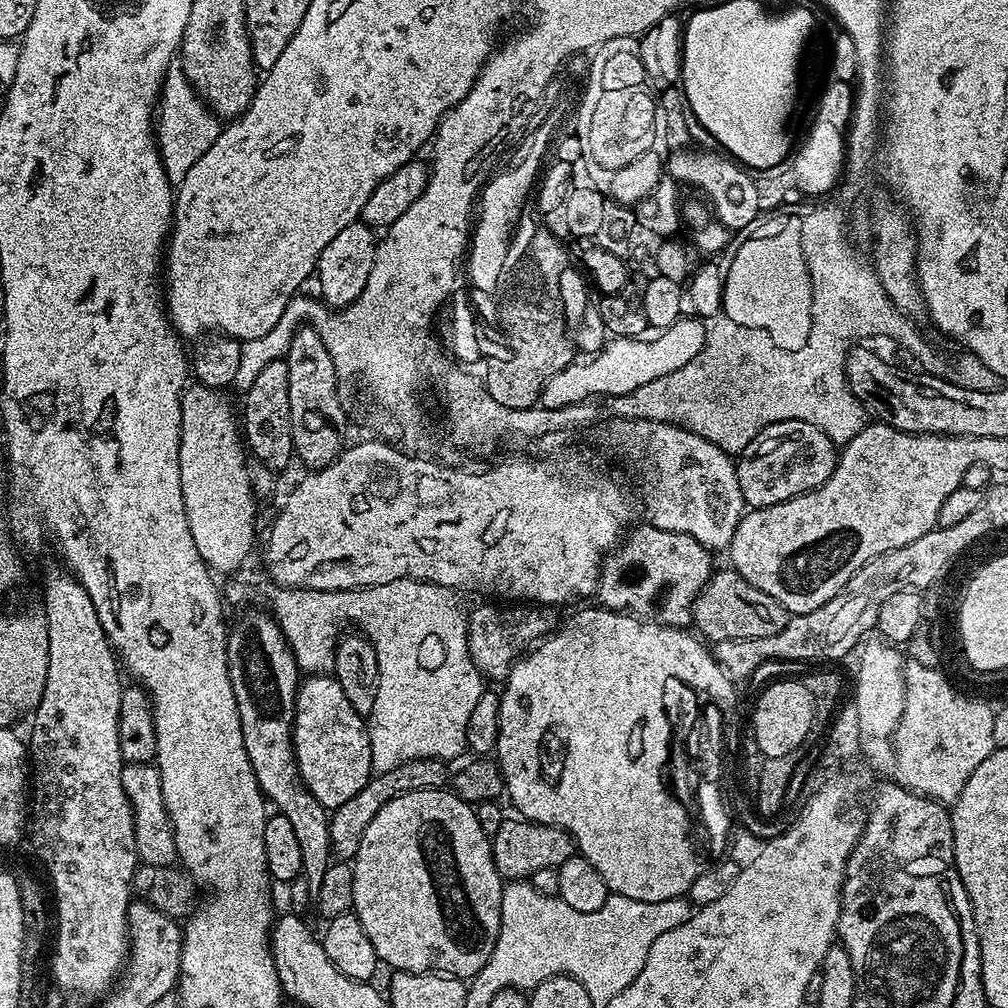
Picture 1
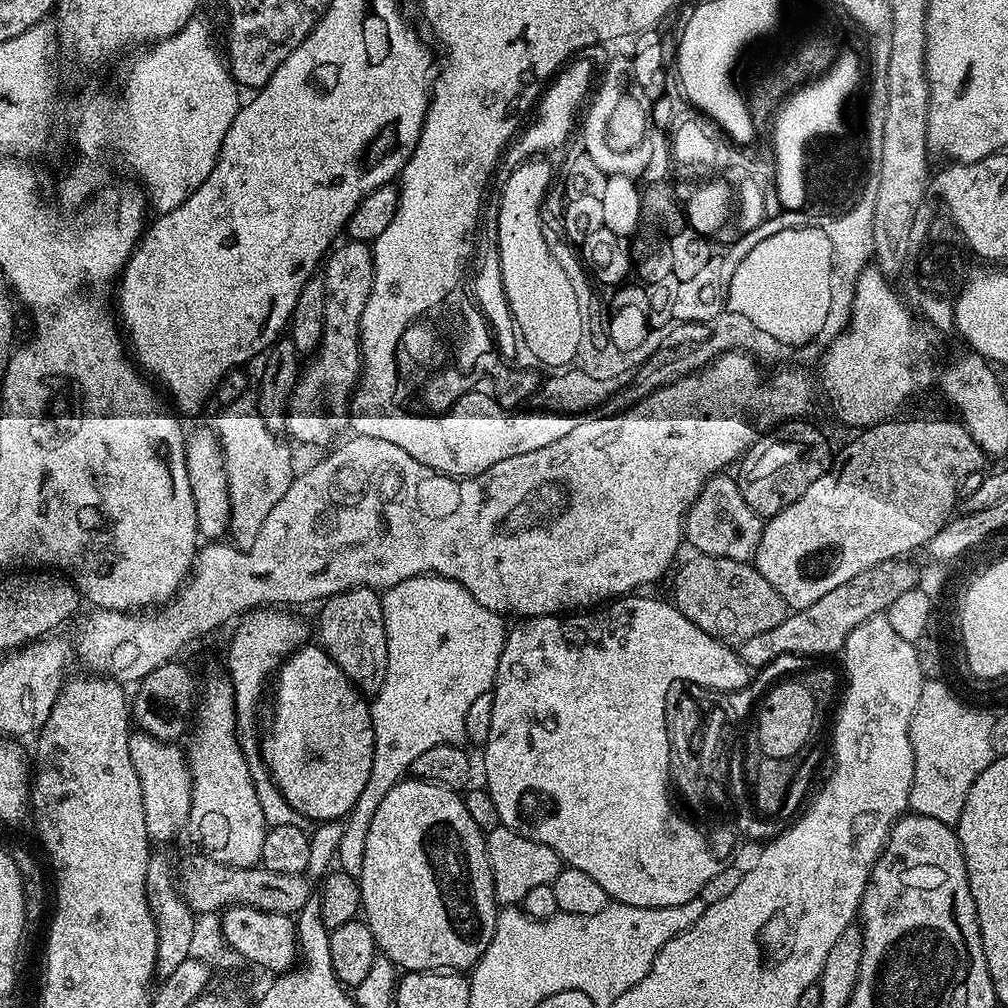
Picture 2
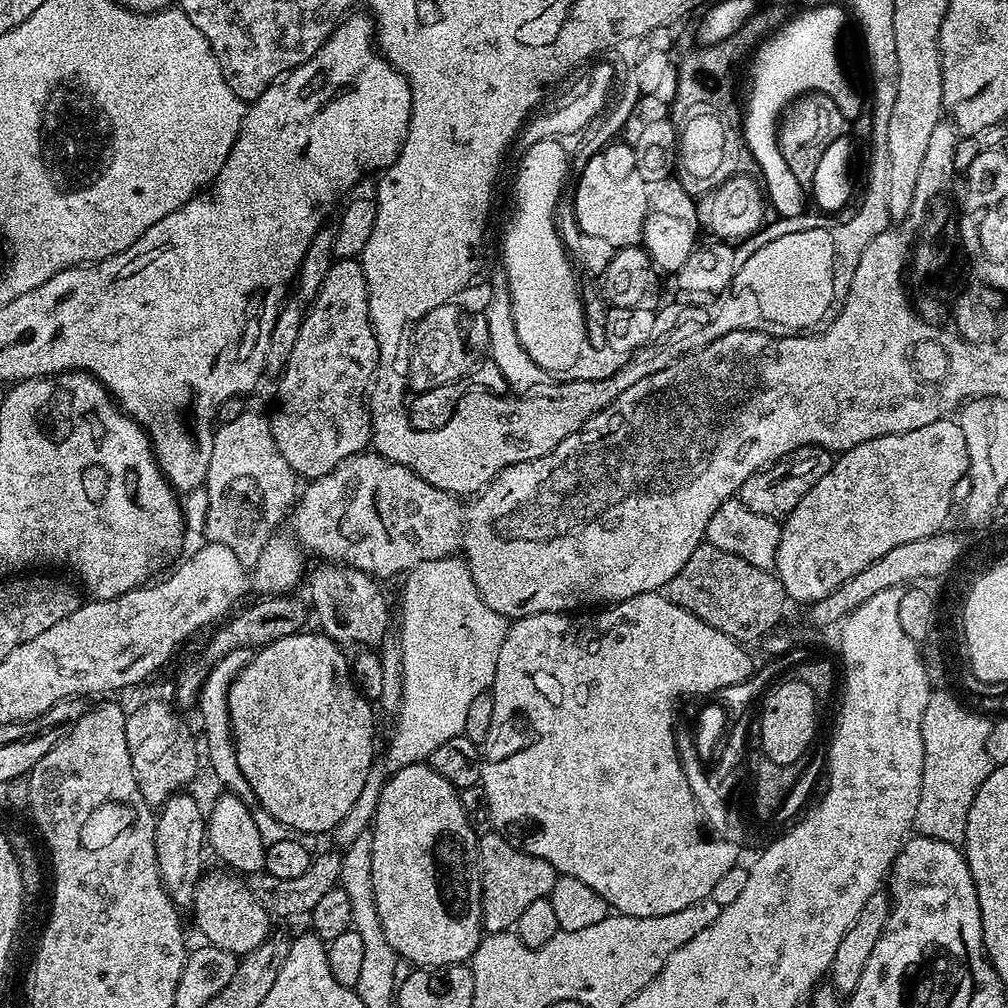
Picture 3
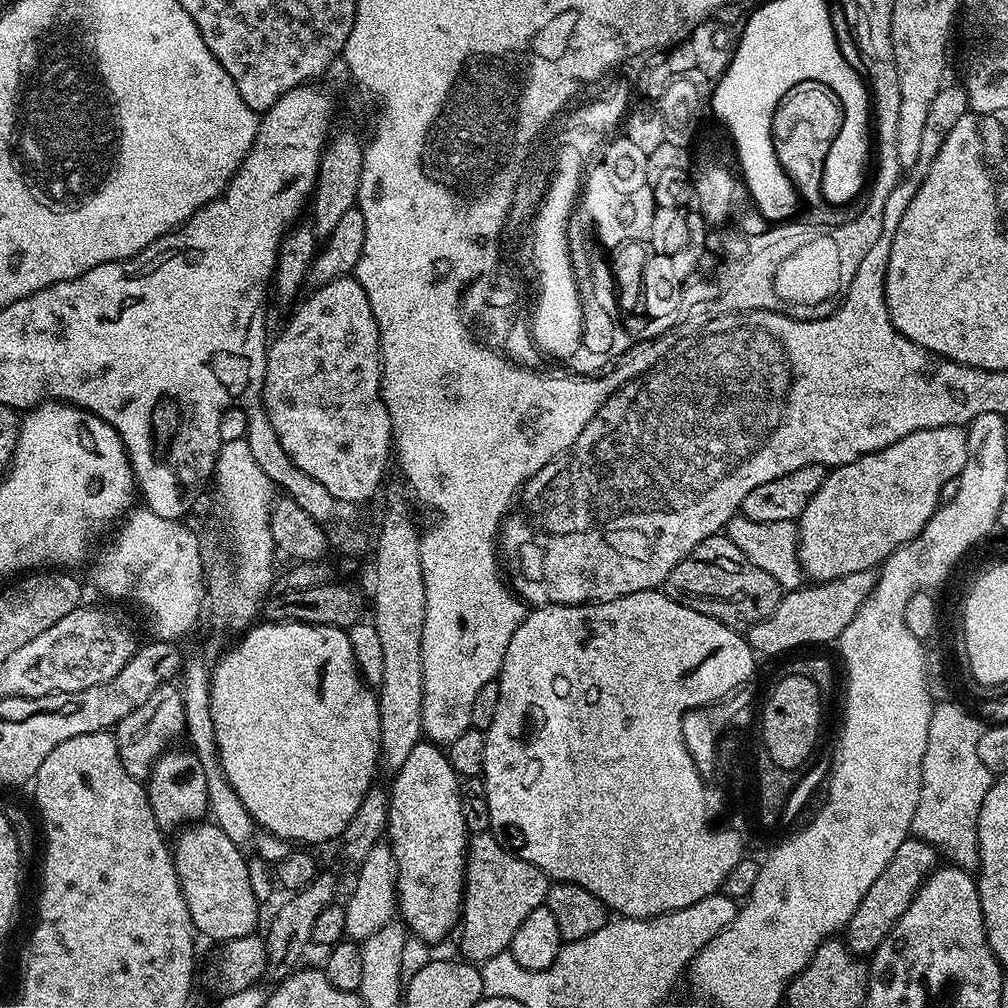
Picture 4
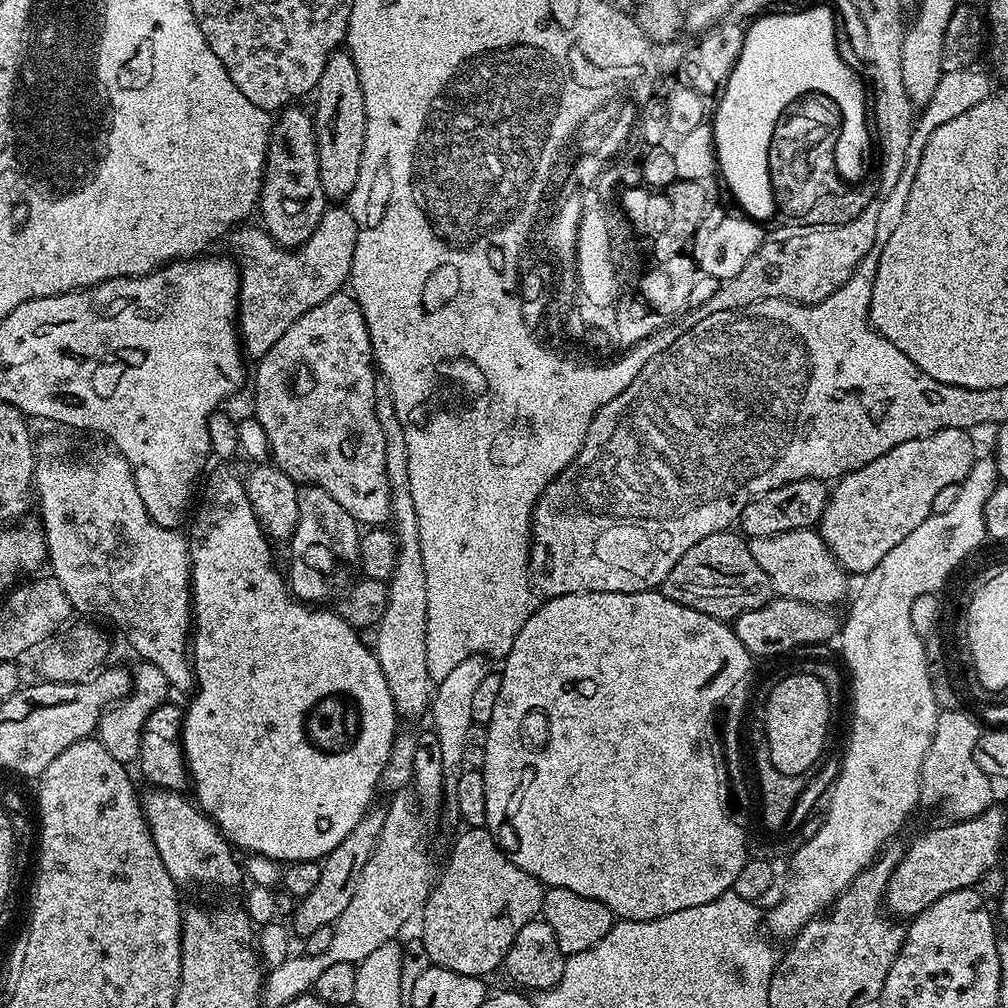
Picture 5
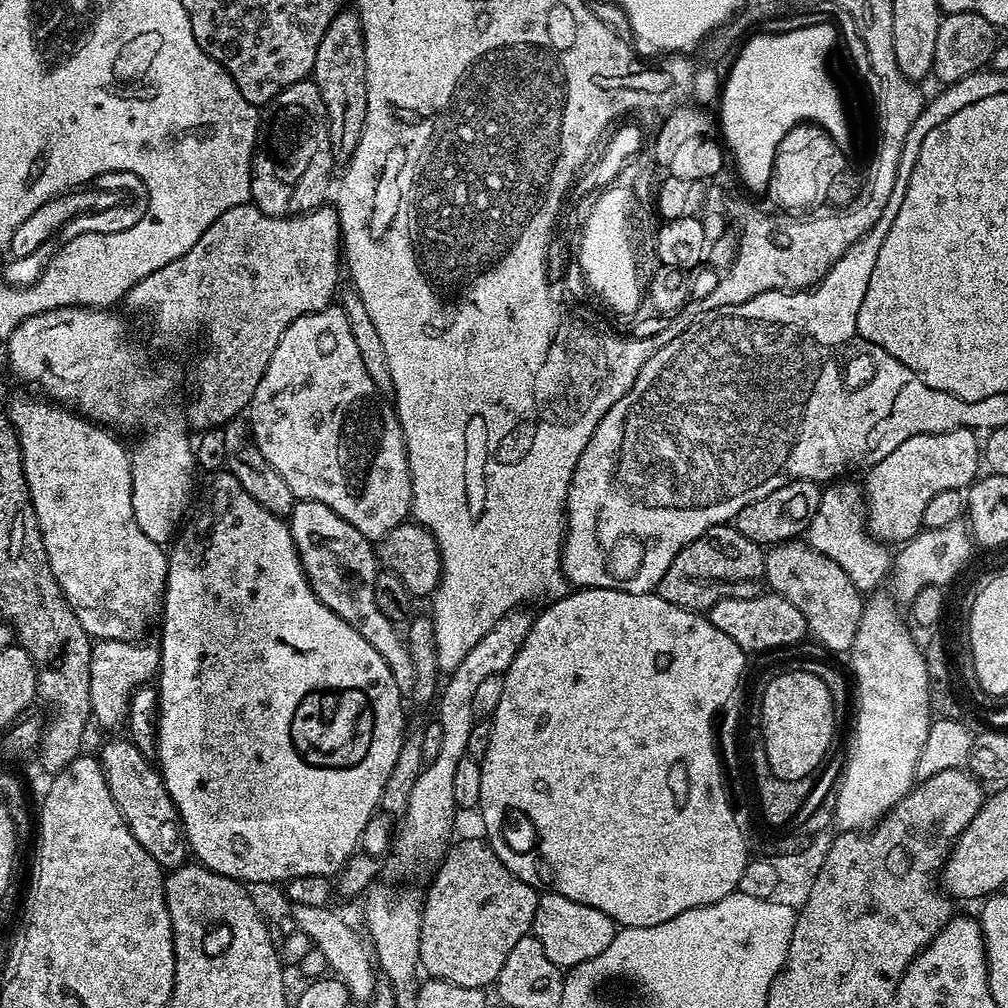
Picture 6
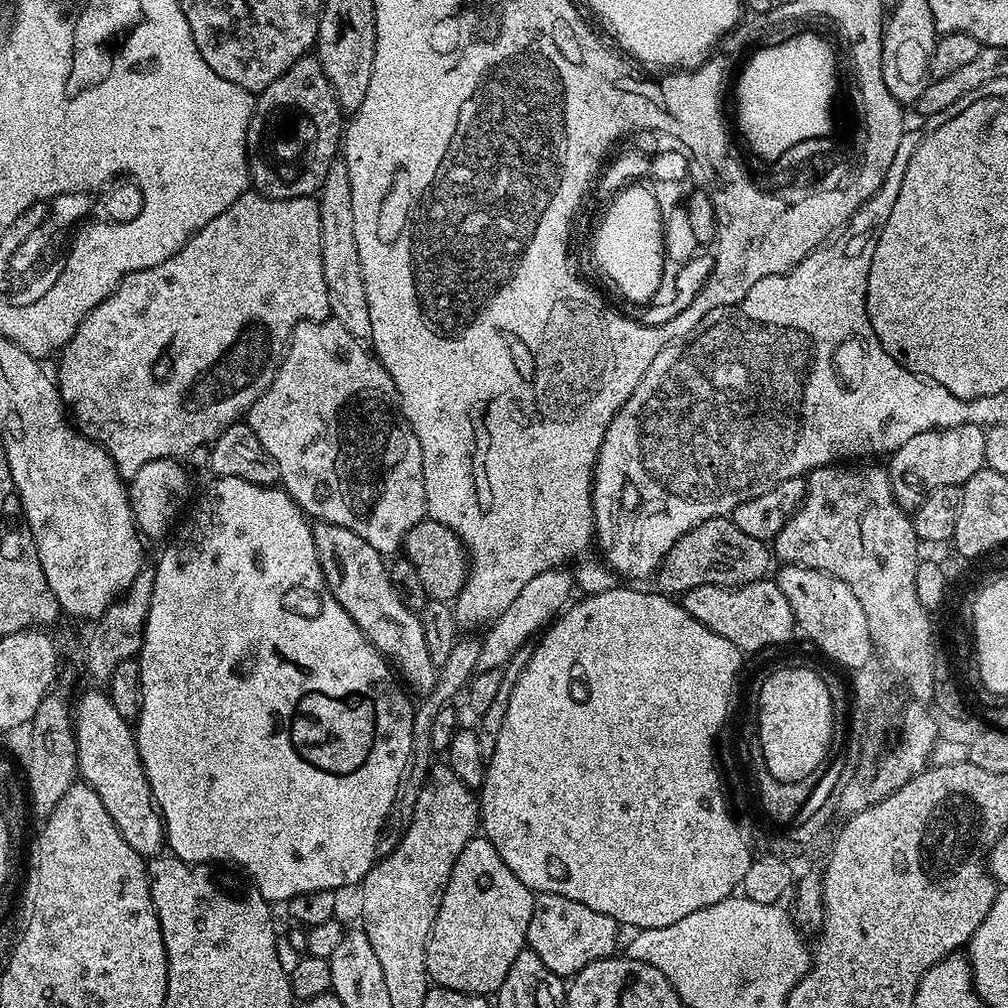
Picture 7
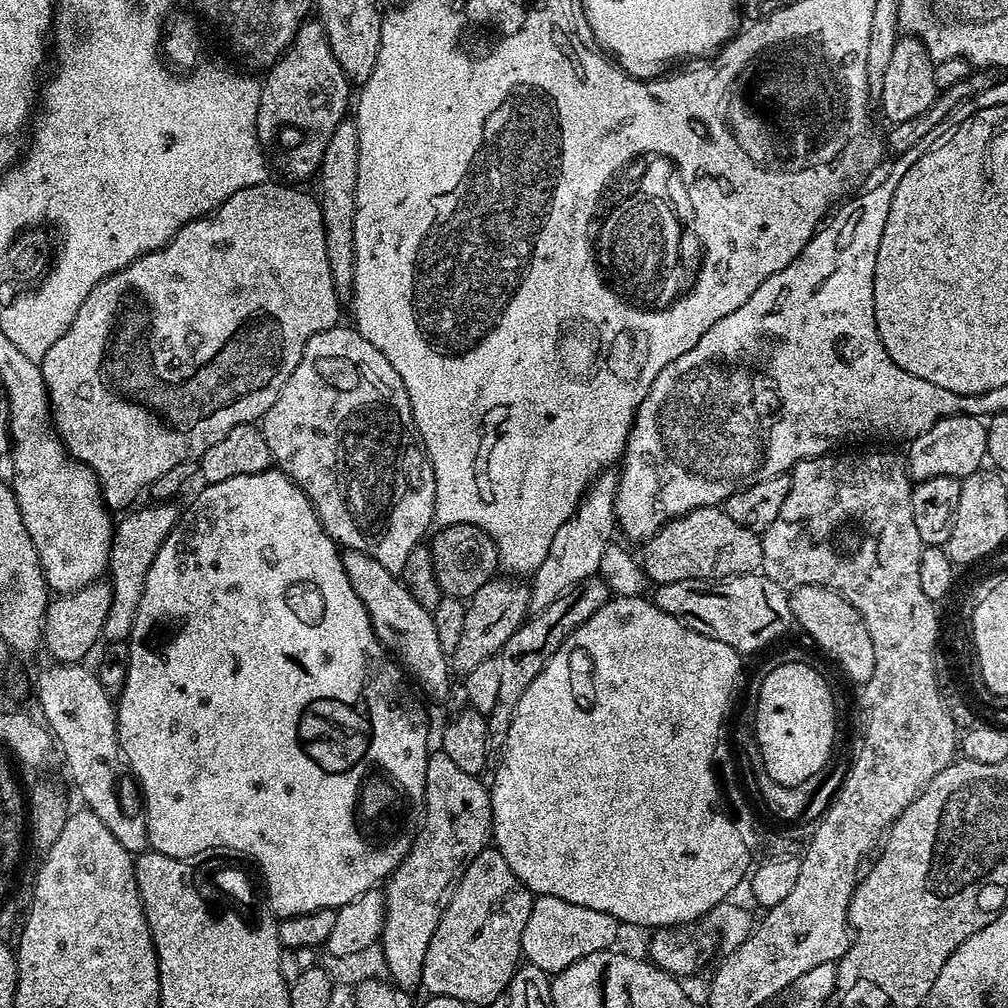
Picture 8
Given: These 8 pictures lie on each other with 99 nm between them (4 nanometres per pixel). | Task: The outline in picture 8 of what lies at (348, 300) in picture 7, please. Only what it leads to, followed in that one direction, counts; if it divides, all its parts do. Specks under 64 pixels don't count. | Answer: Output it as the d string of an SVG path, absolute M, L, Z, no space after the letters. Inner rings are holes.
M346 118L331 135L326 146L318 173L320 190L318 199L323 212L324 233L326 234L327 261L330 262L331 277L336 292L344 298L352 290L356 251L354 250L354 214L357 208L358 178L358 132L355 121Z

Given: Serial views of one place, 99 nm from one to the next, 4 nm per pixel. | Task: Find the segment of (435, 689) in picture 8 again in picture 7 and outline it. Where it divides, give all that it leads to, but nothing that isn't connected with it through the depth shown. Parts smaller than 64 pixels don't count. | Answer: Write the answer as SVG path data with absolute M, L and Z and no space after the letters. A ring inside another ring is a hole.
M318 522L313 525L312 532L319 564L323 570L324 584L331 599L337 607L350 614L351 620L380 654L392 660L393 667L404 681L405 687L414 696L416 694L415 697L428 696L436 685L438 666L430 659L419 615L401 602L393 583L390 582L385 557L370 543L345 527Z

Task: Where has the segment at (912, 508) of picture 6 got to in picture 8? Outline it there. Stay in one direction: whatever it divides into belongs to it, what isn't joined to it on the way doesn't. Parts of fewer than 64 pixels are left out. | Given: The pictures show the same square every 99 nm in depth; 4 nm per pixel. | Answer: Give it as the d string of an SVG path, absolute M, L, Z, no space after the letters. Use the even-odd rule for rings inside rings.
M944 416L926 434L915 436L907 445L906 463L909 477L919 482L935 476L963 478L981 471L988 455L988 430L978 416Z

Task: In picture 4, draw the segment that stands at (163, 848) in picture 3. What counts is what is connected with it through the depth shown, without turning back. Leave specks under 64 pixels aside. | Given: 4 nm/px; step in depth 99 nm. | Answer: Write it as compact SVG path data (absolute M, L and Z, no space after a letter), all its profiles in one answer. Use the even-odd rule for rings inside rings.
M169 747L152 763L152 772L146 781L150 810L161 830L180 830L203 821L209 815L206 770L202 770L202 762L198 762L191 747L176 747Z

